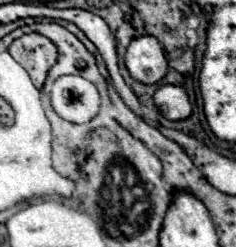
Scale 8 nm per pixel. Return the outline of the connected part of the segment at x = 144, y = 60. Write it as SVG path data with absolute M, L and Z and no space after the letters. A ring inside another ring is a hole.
M154 36L134 38L126 50L126 68L142 84L156 84L168 72L164 46Z

